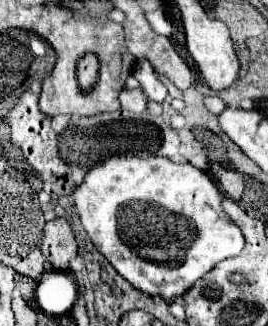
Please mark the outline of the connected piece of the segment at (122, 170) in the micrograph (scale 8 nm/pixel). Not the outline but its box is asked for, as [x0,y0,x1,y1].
[73,153,243,300]

